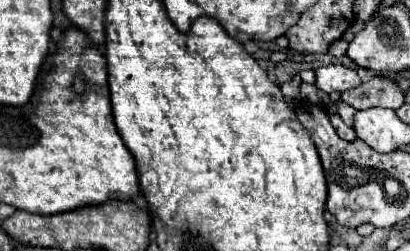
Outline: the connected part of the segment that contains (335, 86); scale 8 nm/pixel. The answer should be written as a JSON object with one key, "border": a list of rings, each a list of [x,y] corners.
{"border":[[[323,65],[315,69],[315,85],[325,91],[347,91],[351,87],[357,87],[361,83],[357,71],[345,67],[345,65]]]}

